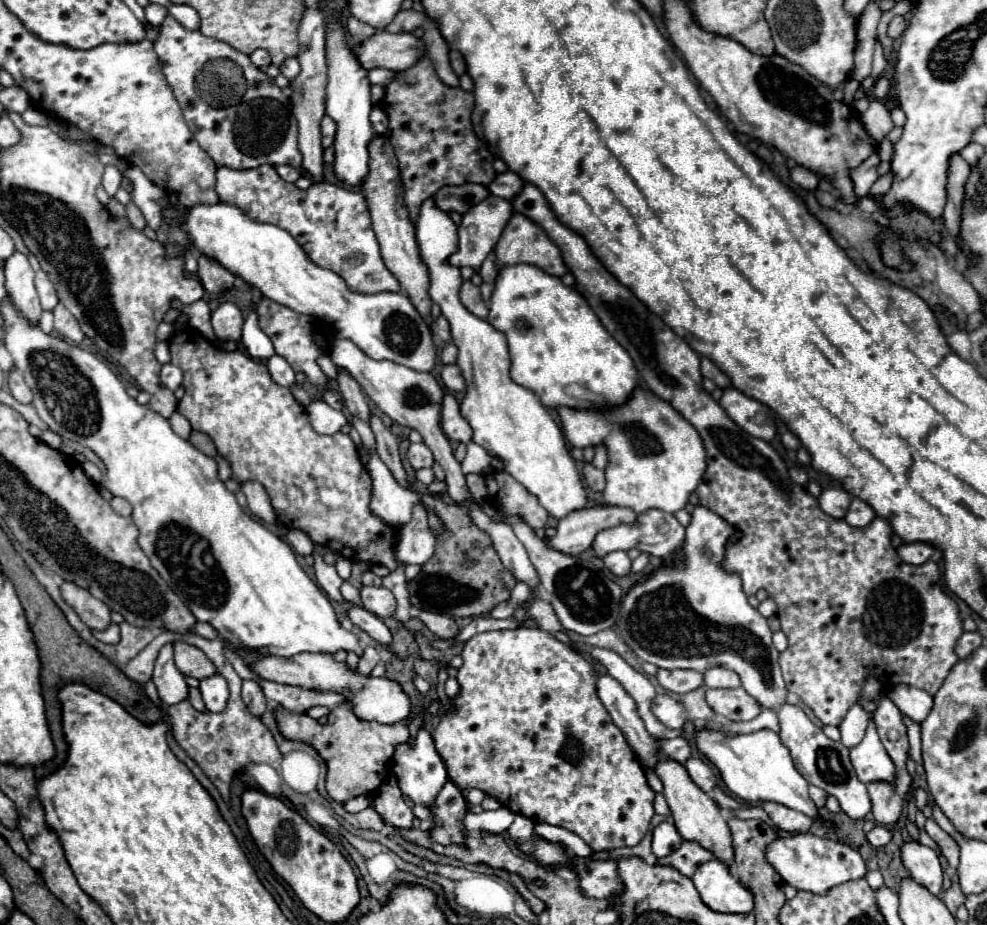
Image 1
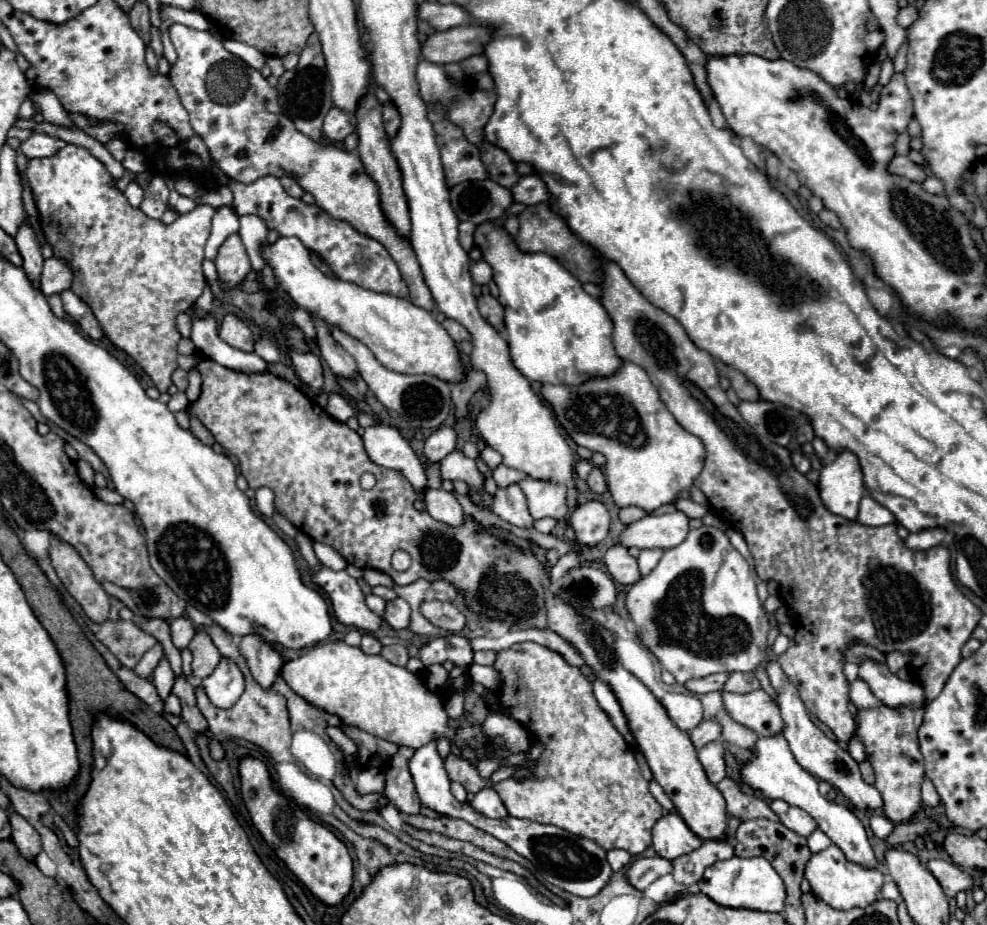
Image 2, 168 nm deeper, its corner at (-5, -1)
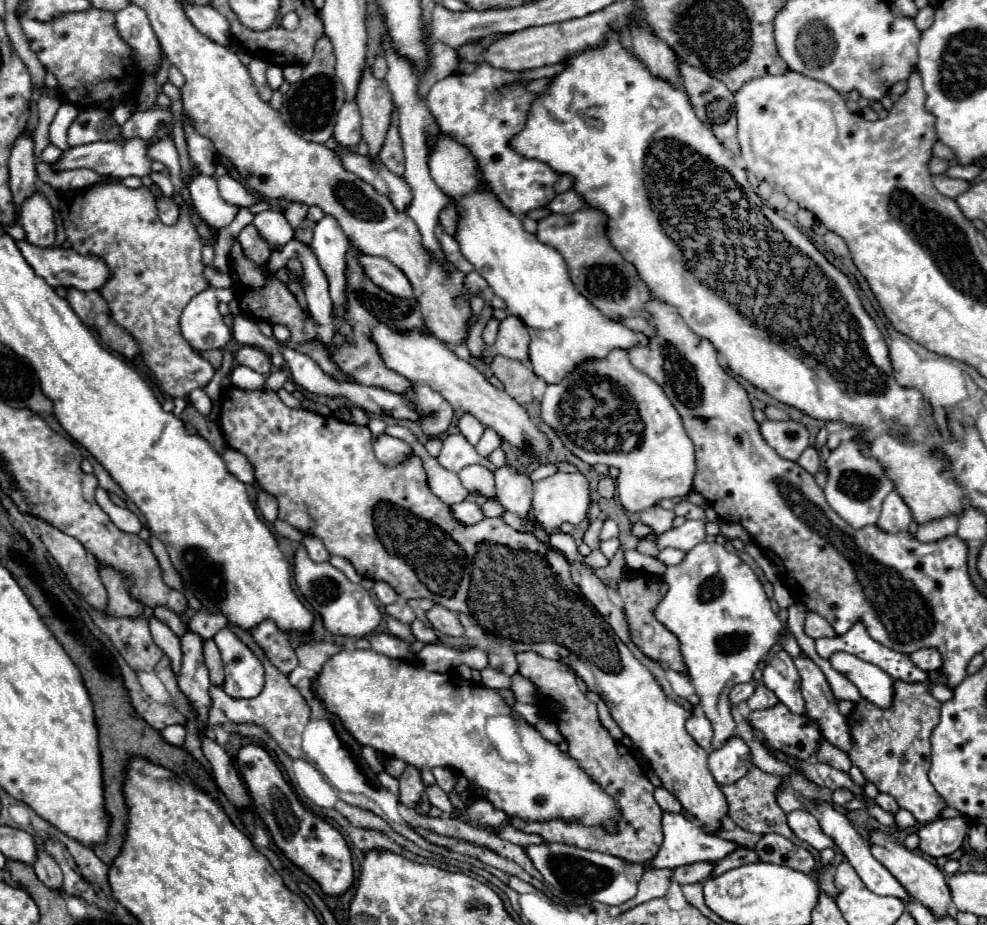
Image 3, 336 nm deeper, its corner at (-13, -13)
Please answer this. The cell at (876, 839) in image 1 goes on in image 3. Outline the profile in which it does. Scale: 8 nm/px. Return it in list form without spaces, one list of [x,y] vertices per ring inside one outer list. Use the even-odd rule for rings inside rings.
[[[966,816],[938,818],[930,824],[924,824],[918,828],[920,850],[934,858],[950,856],[962,846],[968,826],[970,826],[970,820]]]

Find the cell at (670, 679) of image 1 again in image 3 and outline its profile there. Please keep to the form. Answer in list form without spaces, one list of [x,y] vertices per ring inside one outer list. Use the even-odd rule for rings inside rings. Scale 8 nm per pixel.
[[[746,682],[746,684],[736,684],[730,692],[730,700],[732,704],[738,704],[738,702],[744,702],[748,700],[752,694],[754,694],[754,688],[756,688],[756,682]]]

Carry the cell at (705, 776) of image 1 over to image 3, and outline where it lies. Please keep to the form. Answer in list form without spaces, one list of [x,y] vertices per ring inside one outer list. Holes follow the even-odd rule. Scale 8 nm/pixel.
[[[738,736],[728,738],[718,750],[708,754],[708,768],[720,786],[734,784],[750,768],[748,744]]]

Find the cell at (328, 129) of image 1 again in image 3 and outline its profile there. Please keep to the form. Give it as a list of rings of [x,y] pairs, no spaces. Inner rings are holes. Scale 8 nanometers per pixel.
[[[344,102],[344,106],[338,112],[338,122],[334,128],[334,138],[344,148],[354,148],[360,142],[360,110],[358,104]]]

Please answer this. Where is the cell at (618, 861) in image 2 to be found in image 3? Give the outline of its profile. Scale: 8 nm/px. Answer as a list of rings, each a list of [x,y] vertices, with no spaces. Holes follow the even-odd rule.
[[[664,812],[662,830],[664,830],[662,848],[654,856],[652,866],[650,866],[650,862],[644,864],[646,870],[650,870],[650,868],[670,868],[672,870],[672,868],[678,868],[678,866],[684,866],[684,864],[694,864],[694,862],[716,862],[716,860],[726,858],[728,854],[732,854],[738,848],[736,842],[728,842],[728,840],[724,840],[716,834],[706,832],[702,826],[692,824],[684,814]]]

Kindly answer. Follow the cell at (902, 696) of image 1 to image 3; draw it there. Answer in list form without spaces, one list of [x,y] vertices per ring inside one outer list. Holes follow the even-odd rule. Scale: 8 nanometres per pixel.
[[[834,652],[830,664],[836,672],[844,674],[862,694],[878,708],[890,708],[892,704],[892,678],[878,666],[860,660],[848,652]]]

